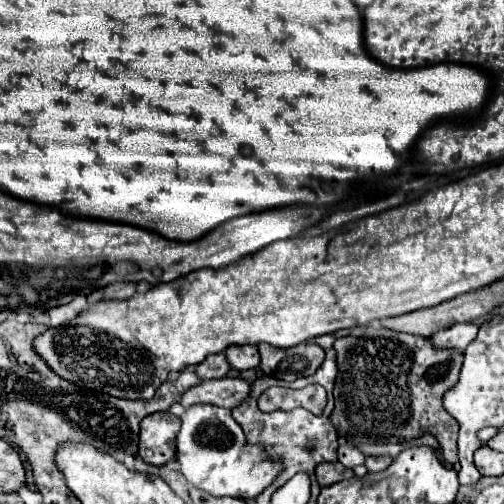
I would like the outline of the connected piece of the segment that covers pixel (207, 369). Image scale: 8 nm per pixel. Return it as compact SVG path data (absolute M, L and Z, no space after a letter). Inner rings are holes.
M223 353L207 357L195 369L195 373L197 373L199 379L221 379L221 377L227 375L227 371L229 371L229 363L227 363L227 359L225 359Z

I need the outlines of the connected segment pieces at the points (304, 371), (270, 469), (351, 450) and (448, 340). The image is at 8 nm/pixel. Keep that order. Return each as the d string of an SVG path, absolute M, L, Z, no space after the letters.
M267 343L259 345L261 371L283 381L295 381L299 377L309 377L319 369L325 359L325 351L315 343L301 343L289 349L279 349Z
M191 405L181 415L181 431L177 433L175 453L179 471L185 479L215 497L239 497L255 499L263 489L267 489L277 475L285 469L283 463L273 457L265 457L261 445L247 443L241 427L233 421L231 409L215 405Z
M345 443L345 445L339 445L337 459L345 467L351 467L353 469L353 467L357 467L357 465L361 465L365 461L365 455L353 443Z
M459 323L459 325L453 325L451 329L437 331L435 335L431 335L431 339L437 347L443 347L443 349L455 347L465 351L465 347L475 339L475 335L477 335L475 323Z

